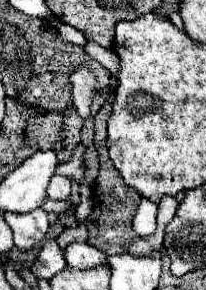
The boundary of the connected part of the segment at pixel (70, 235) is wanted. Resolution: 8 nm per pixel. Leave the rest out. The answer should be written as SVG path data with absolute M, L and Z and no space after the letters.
M76 225L76 227L68 227L68 229L64 229L62 233L60 233L60 237L56 239L56 243L60 245L60 249L62 249L62 253L66 251L66 245L70 245L70 243L74 243L74 241L86 241L86 237L88 237L88 233L86 233L86 225Z

